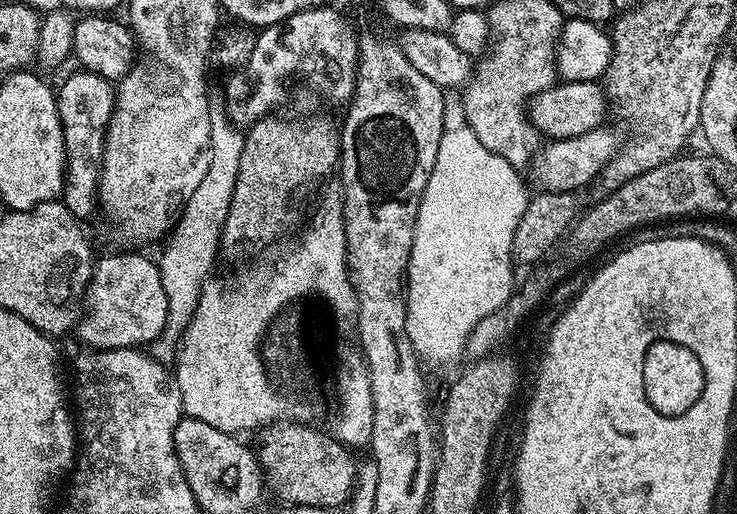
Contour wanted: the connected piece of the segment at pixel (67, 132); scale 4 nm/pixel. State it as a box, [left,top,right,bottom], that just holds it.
[56,70,116,222]

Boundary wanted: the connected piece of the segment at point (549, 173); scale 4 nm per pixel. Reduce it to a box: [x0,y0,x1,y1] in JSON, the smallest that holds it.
[530,126,622,193]

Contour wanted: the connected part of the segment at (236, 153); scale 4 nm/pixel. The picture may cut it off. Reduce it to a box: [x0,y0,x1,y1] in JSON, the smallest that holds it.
[157,105,243,339]

